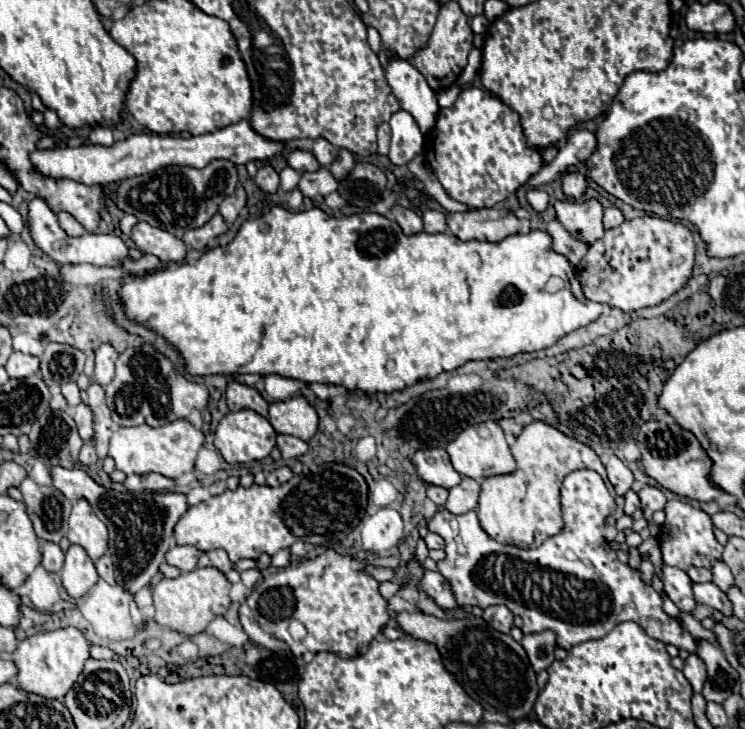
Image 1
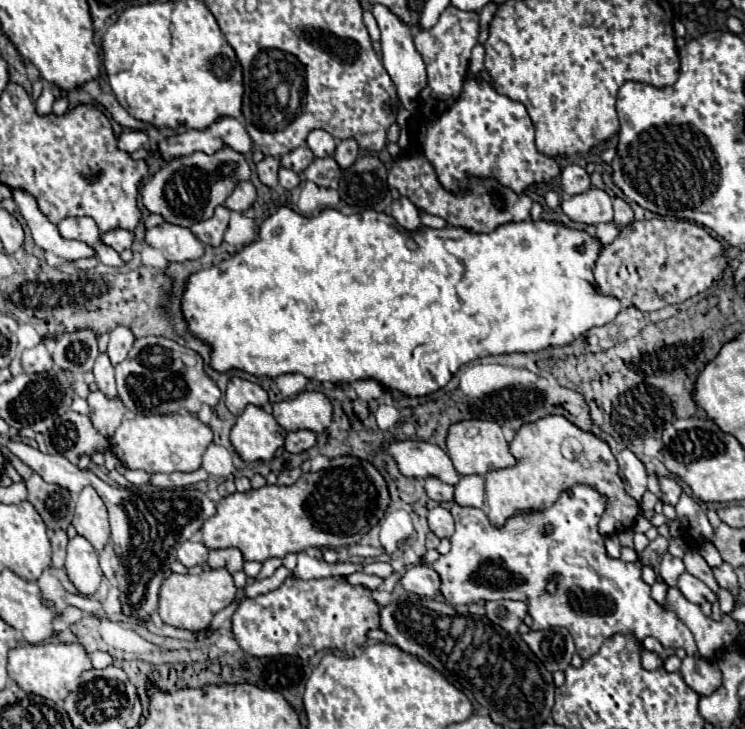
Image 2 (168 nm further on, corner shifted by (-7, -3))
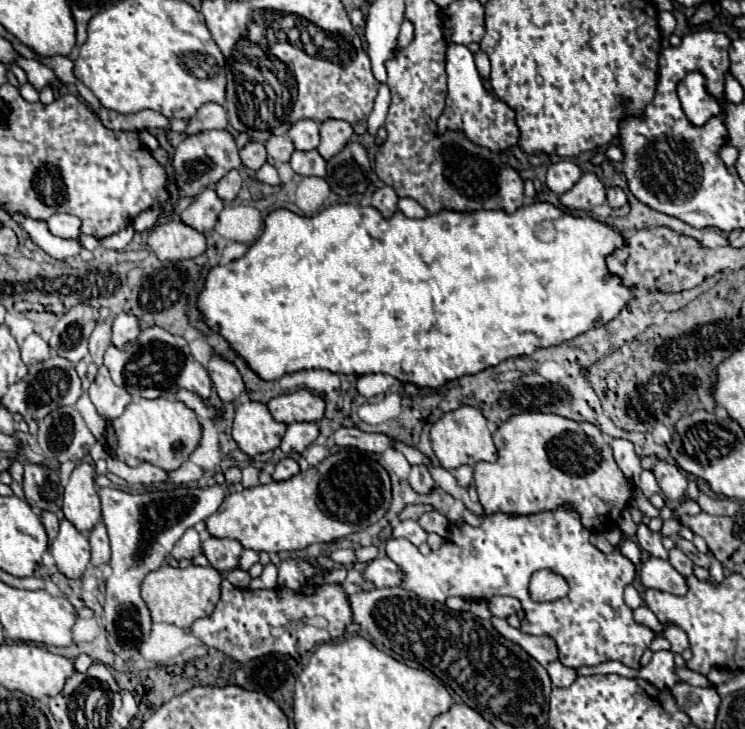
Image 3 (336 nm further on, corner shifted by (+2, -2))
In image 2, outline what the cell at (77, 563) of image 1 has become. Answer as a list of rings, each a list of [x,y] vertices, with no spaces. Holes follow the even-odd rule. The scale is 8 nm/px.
[[[74,536],[68,542],[68,556],[64,566],[72,584],[84,596],[92,596],[102,580],[102,570],[98,566],[98,554],[84,536]]]

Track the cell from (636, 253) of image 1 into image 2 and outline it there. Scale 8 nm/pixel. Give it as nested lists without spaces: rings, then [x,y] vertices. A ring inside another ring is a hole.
[[[642,220],[642,222],[632,222],[628,224],[612,244],[608,244],[602,254],[598,256],[594,278],[602,294],[610,294],[620,298],[624,304],[632,304],[638,310],[644,312],[654,312],[660,310],[668,304],[684,302],[706,288],[710,288],[726,270],[728,258],[724,256],[722,244],[712,238],[702,226],[688,222],[688,220]]]

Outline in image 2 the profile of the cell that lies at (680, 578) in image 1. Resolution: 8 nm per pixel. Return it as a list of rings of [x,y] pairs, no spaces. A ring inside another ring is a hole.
[[[664,552],[662,556],[662,564],[660,564],[660,574],[664,578],[664,582],[668,586],[676,586],[678,576],[684,572],[684,562],[676,556],[672,556],[670,552]]]

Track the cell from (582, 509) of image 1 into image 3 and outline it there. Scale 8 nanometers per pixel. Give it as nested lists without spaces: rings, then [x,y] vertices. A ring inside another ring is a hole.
[[[559,505],[553,511],[541,511],[531,515],[507,515],[507,513],[493,513],[481,517],[479,527],[471,527],[463,519],[453,521],[451,533],[441,549],[433,551],[431,555],[421,555],[419,549],[407,539],[389,539],[387,541],[387,557],[393,559],[405,573],[405,581],[401,583],[407,591],[417,593],[421,599],[445,603],[449,597],[461,599],[491,599],[495,595],[511,595],[517,597],[525,611],[523,631],[531,635],[547,633],[557,641],[559,647],[559,661],[565,667],[581,667],[581,665],[599,665],[605,661],[621,661],[623,665],[639,671],[641,669],[641,655],[651,645],[655,637],[665,637],[671,643],[673,653],[683,653],[689,647],[689,639],[681,627],[665,623],[661,633],[655,633],[647,625],[641,625],[633,619],[633,611],[623,601],[623,589],[633,583],[635,579],[635,565],[621,555],[621,551],[613,551],[609,555],[601,553],[597,547],[589,543],[589,531],[581,525],[581,515],[571,505]],[[539,569],[553,569],[563,575],[569,583],[569,593],[563,599],[553,603],[535,603],[529,599],[527,585],[535,571]]]

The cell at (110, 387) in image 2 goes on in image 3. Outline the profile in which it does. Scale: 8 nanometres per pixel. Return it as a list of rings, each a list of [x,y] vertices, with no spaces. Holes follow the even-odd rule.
[[[107,319],[103,325],[97,325],[95,331],[91,333],[91,339],[89,339],[89,357],[91,357],[91,361],[97,367],[103,365],[103,353],[111,345],[109,331],[111,331],[111,319]]]

